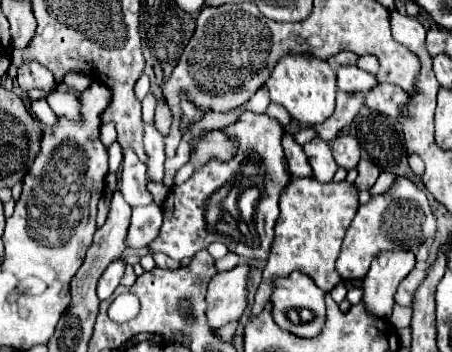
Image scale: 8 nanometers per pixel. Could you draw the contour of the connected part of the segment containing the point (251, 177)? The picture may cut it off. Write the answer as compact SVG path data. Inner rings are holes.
M242 113L242 117L224 129L228 135L234 135L238 141L238 155L230 159L228 163L222 161L208 161L200 171L196 171L188 181L182 185L174 185L162 203L162 213L164 213L164 225L160 227L160 235L152 245L148 245L150 253L164 253L172 259L182 261L184 257L194 257L198 251L206 249L214 241L222 241L232 253L246 257L246 259L266 259L270 255L270 247L274 241L274 225L278 219L278 197L282 189L290 181L290 171L284 161L282 145L280 139L284 135L284 129L280 127L278 121L270 119L268 115L256 115L256 113ZM232 181L244 181L248 187L258 187L260 189L260 199L254 209L254 229L256 235L254 241L236 241L230 235L222 233L212 233L206 227L206 205L210 197L224 185Z

